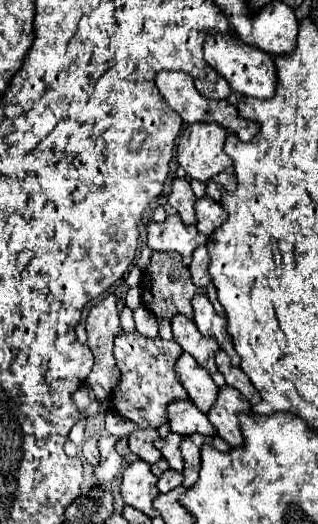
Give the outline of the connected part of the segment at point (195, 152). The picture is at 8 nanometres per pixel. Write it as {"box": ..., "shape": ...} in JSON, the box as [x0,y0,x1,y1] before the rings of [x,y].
{"box":[176,123,232,183],"shape":[[[194,123],[194,125],[188,125],[186,131],[180,137],[178,147],[176,147],[178,165],[184,167],[186,173],[192,179],[198,179],[202,183],[206,183],[210,177],[214,177],[214,175],[218,175],[218,173],[222,173],[226,169],[232,169],[232,161],[224,153],[224,139],[226,139],[226,131],[218,123]]]}

